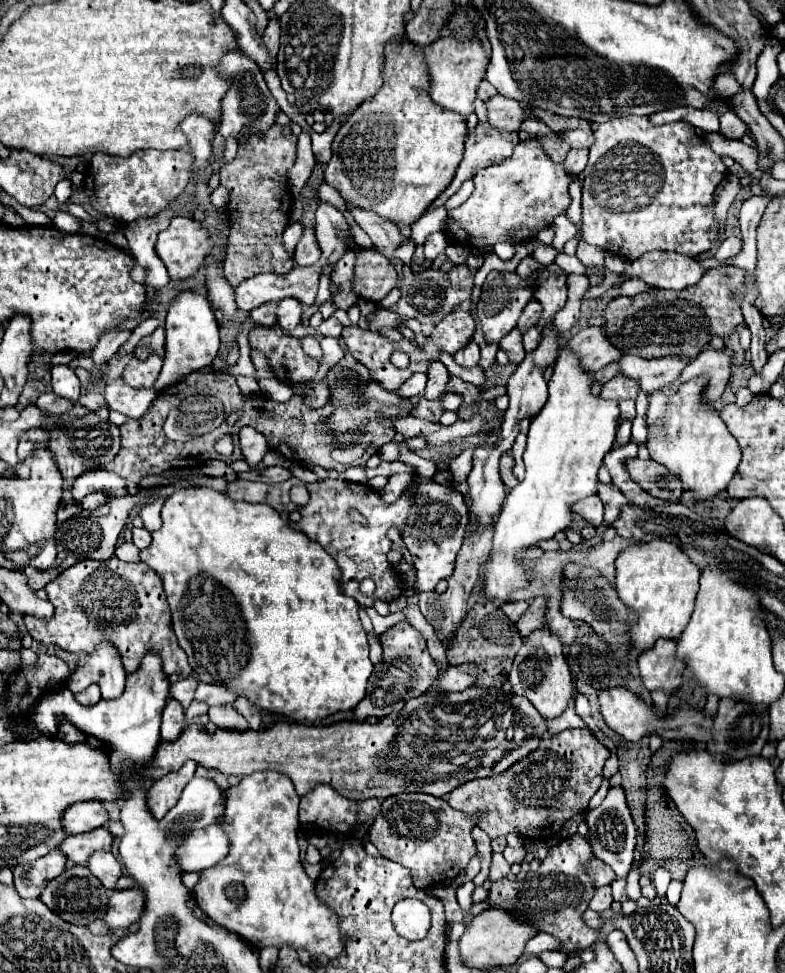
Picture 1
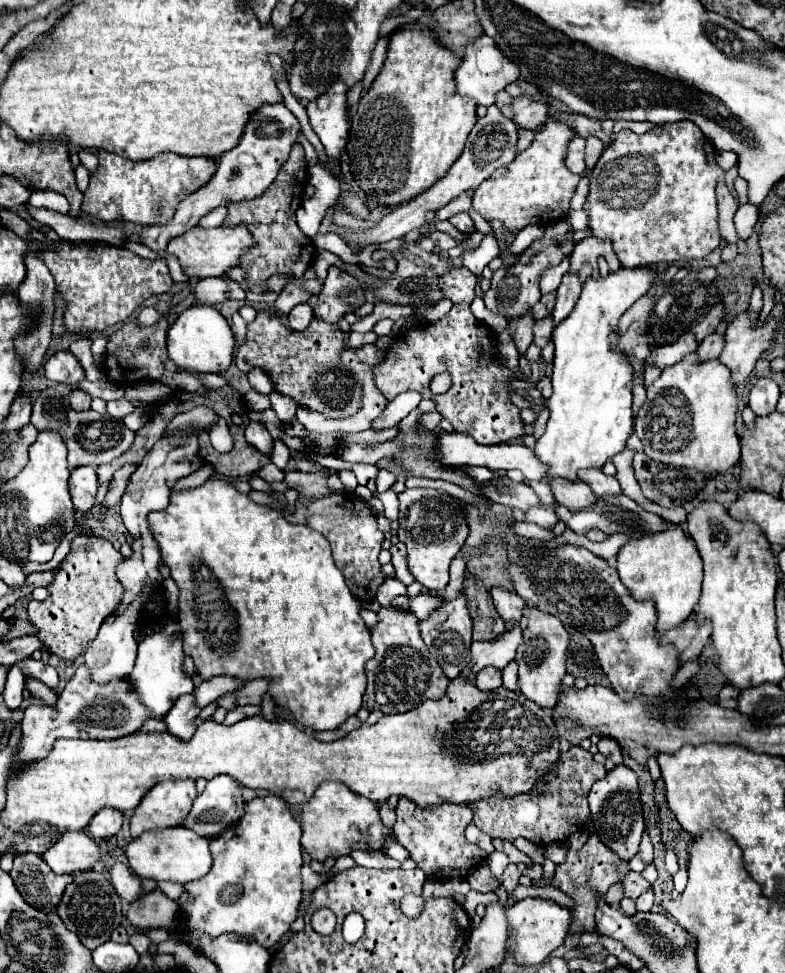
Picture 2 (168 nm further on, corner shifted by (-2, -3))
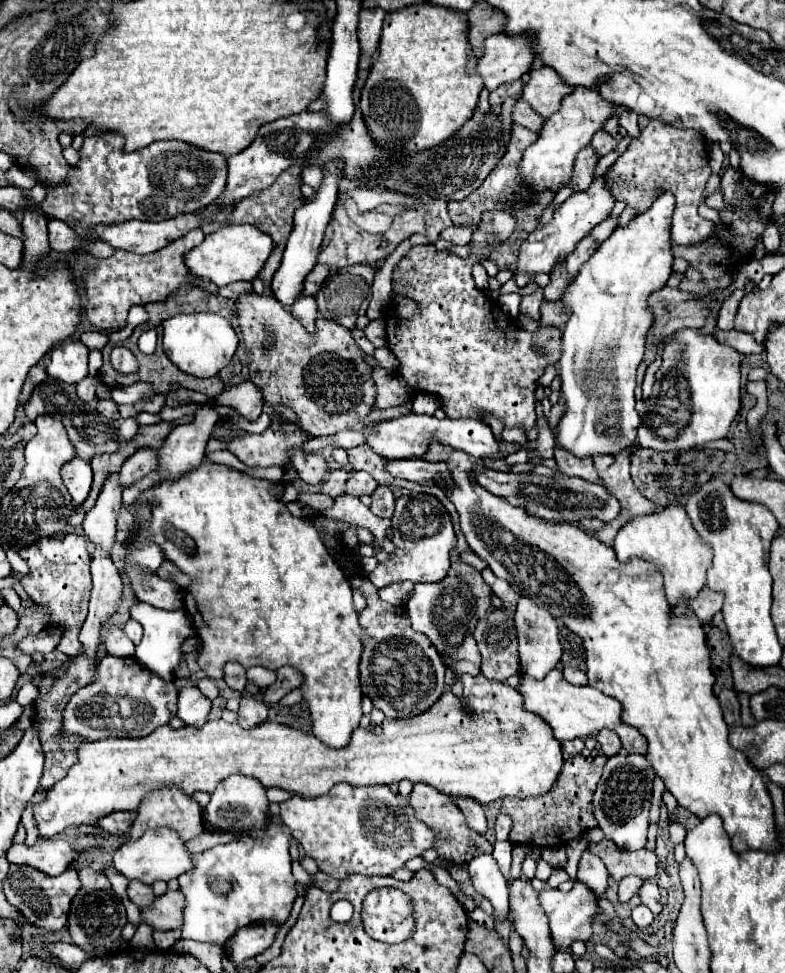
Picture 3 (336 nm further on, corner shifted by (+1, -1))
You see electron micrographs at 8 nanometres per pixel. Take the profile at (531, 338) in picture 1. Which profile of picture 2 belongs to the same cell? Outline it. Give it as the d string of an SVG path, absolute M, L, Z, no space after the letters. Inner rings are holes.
M547 315L545 319L541 319L541 321L537 321L535 323L535 345L539 345L539 347L545 347L545 343L549 343L551 341L551 333L553 333L553 329L555 329L555 325L553 325L553 319L551 319L551 315Z

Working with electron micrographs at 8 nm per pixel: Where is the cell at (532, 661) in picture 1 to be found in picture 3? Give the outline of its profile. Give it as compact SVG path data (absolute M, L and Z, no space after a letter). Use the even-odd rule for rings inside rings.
M520 597L516 613L514 613L514 623L516 623L516 631L518 631L520 675L542 679L550 669L556 667L556 663L560 661L560 655L562 655L562 645L560 645L560 639L558 639L556 619L546 609L534 605L530 599Z

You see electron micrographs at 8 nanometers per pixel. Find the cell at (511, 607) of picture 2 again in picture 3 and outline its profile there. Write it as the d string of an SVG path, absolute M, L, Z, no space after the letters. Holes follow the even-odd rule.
M488 567L482 571L482 577L484 577L484 581L490 585L490 589L492 589L492 593L504 603L504 607L510 611L510 613L514 613L514 609L516 609L516 603L518 603L518 593L514 593L512 591L512 587L506 583L506 581L502 581L502 579L498 579Z

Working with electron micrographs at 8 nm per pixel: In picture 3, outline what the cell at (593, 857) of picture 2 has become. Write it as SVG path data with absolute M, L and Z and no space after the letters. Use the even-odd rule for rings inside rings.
M602 839L600 843L590 843L588 845L588 851L598 855L606 869L608 869L608 875L614 879L614 881L620 881L628 875L636 875L644 881L654 881L656 877L656 855L654 851L648 851L648 849L640 849L640 851L620 851L612 841L608 839Z

